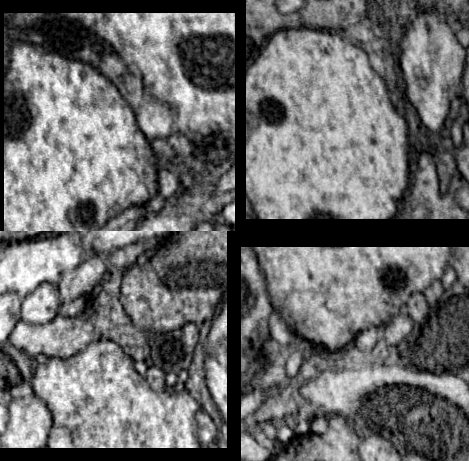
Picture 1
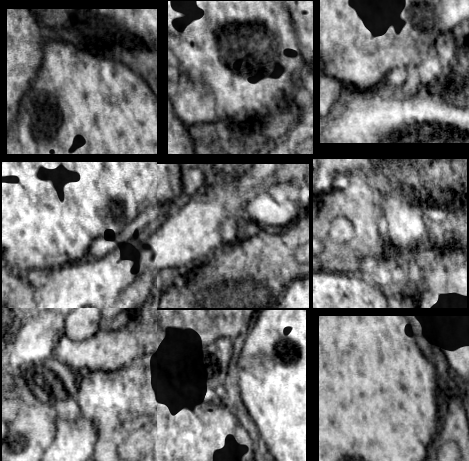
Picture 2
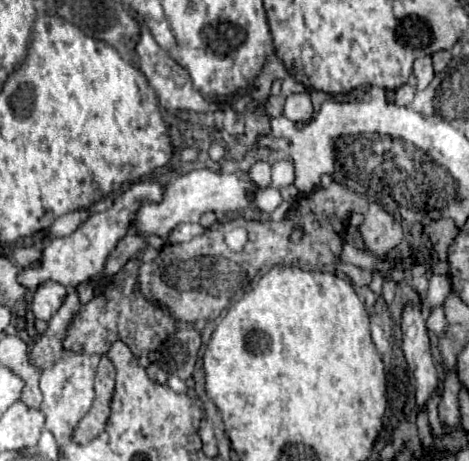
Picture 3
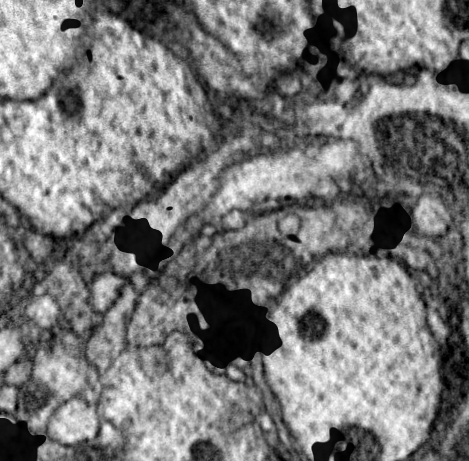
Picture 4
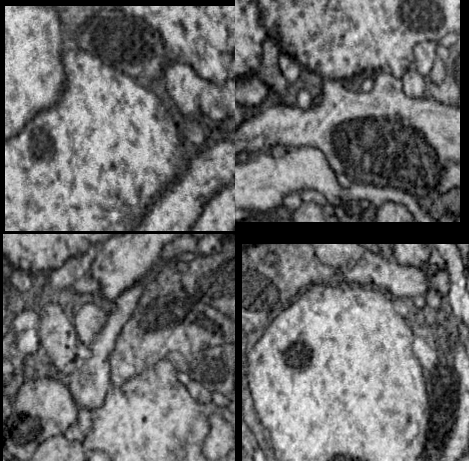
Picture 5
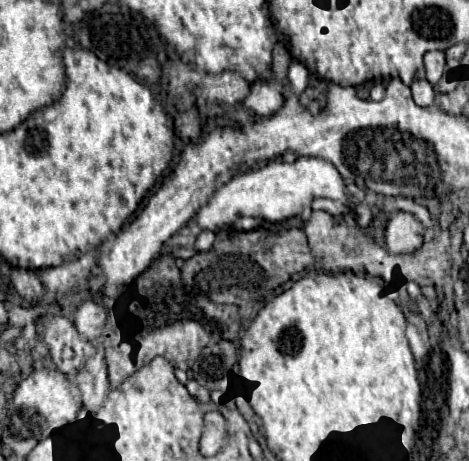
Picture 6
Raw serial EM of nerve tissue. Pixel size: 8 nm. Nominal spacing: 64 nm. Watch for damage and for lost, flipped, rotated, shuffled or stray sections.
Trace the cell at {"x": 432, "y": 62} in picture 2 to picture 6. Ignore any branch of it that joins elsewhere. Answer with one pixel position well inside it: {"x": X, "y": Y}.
{"x": 423, "y": 93}

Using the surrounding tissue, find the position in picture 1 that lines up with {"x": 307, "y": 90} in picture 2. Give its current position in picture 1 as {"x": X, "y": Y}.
{"x": 274, "y": 339}

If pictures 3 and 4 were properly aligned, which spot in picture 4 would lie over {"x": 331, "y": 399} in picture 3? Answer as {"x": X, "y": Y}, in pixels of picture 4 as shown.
{"x": 388, "y": 382}

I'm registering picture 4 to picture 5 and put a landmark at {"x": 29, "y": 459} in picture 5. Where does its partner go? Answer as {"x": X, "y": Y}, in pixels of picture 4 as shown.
{"x": 42, "y": 423}

